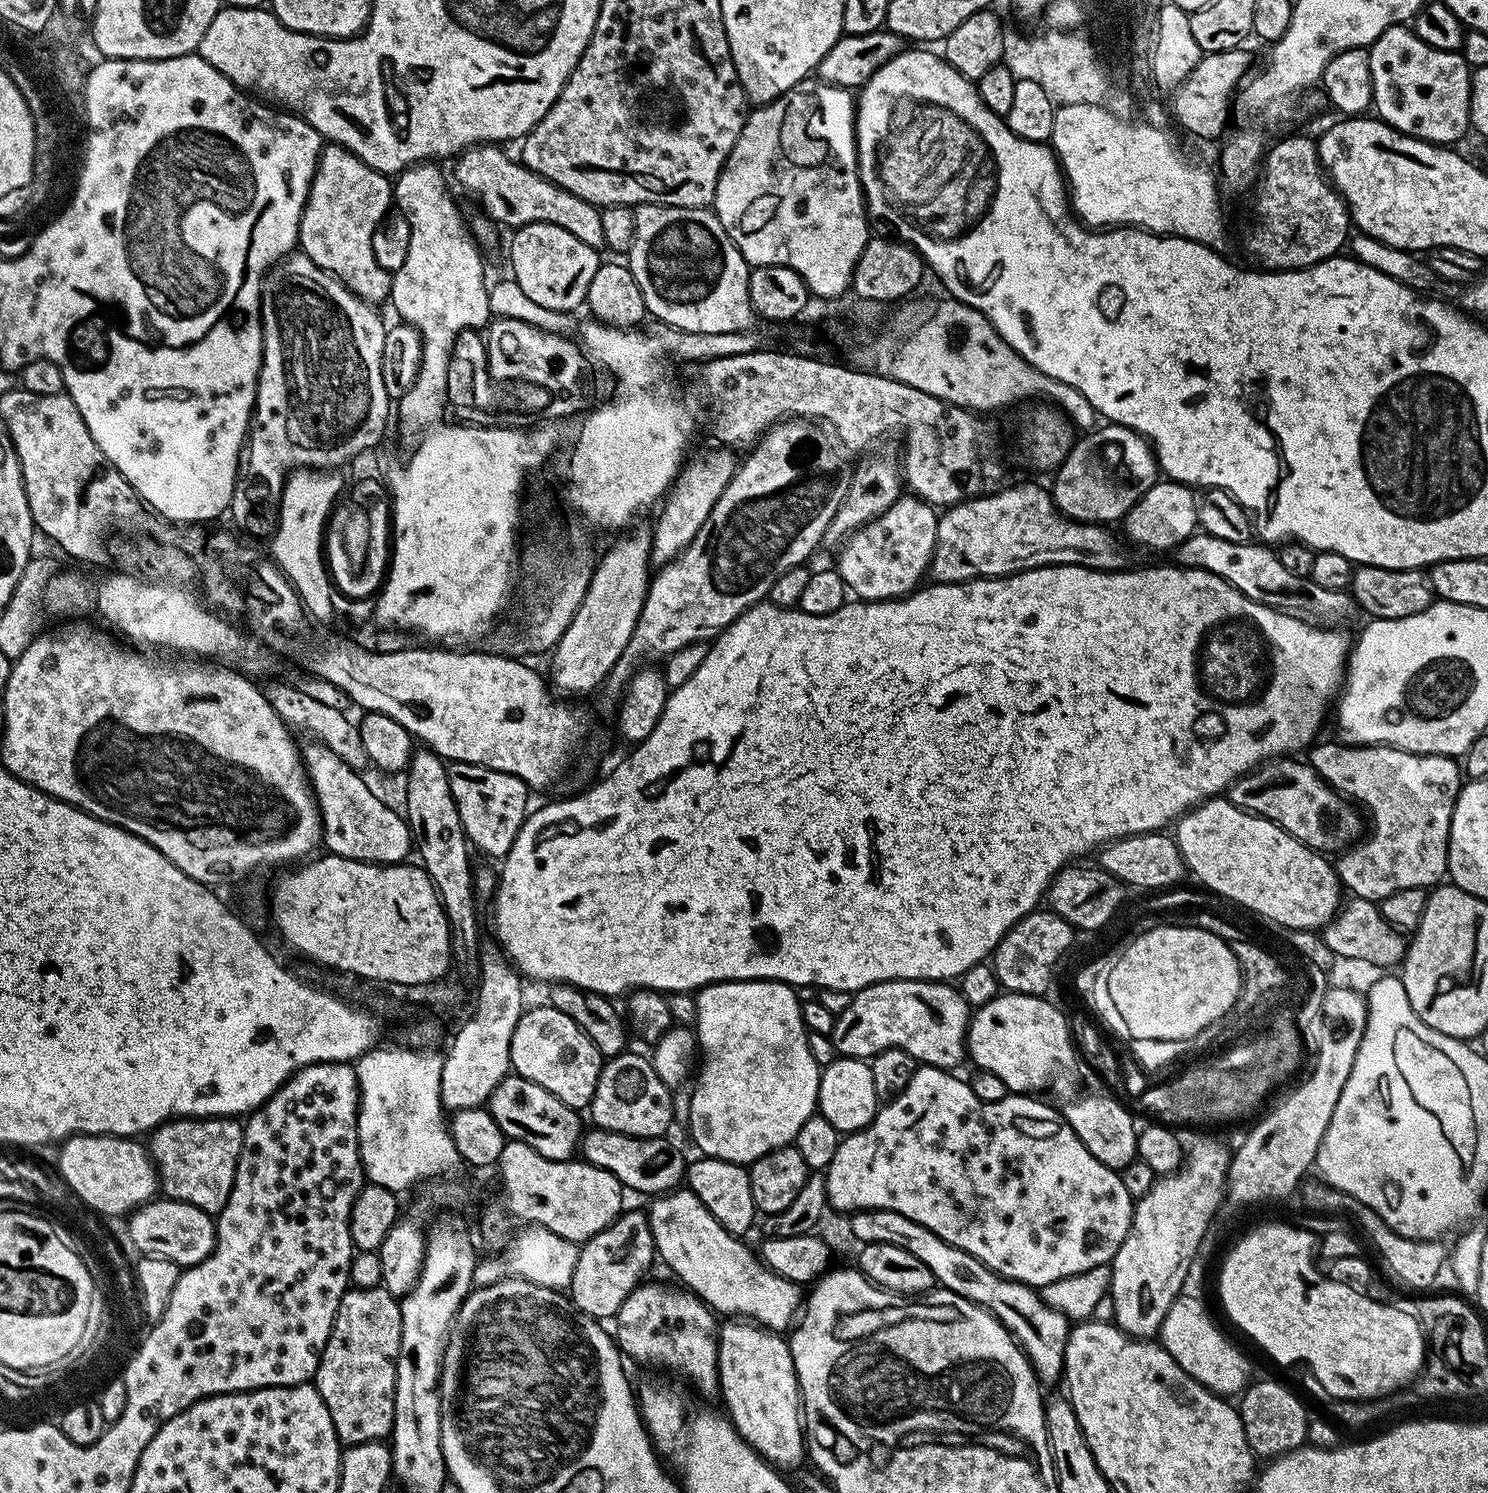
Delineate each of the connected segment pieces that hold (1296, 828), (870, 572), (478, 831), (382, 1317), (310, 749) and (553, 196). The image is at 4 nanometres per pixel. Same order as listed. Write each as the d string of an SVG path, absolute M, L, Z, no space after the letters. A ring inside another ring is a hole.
M1277 758L1265 760L1258 768L1253 768L1244 776L1231 784L1226 793L1226 799L1236 808L1243 808L1246 812L1253 812L1255 816L1266 818L1274 822L1282 830L1286 830L1296 840L1301 840L1308 848L1315 848L1321 854L1343 853L1353 847L1365 835L1366 820L1361 809L1353 801L1335 792L1328 783L1320 777L1311 763L1304 764L1300 758Z
M901 494L884 513L862 525L839 545L834 567L844 579L845 589L864 602L890 600L915 592L932 562L937 519L933 505L919 496Z
M449 763L448 777L450 794L454 794L454 802L458 802L458 818L462 818L469 845L488 856L507 856L510 846L514 846L514 838L518 838L518 830L524 825L524 817L530 811L528 785L514 774L477 764Z
M349 1287L342 1302L338 1302L338 1314L330 1330L320 1365L314 1377L318 1394L330 1410L330 1422L338 1434L341 1445L361 1444L371 1440L384 1440L391 1437L394 1422L394 1394L396 1393L396 1359L402 1342L402 1314L400 1300L392 1296L384 1287Z
M311 742L303 745L302 759L312 795L320 810L322 844L331 855L367 860L370 864L403 864L414 848L412 829L407 819L372 793L361 773L347 765L327 745Z
M495 143L478 144L464 149L455 157L456 180L472 196L480 199L483 215L497 225L505 224L508 230L515 230L524 224L550 222L570 230L574 238L586 242L586 246L603 249L601 209L588 204L582 198L559 188L554 182L542 178L537 172L524 167L519 159L504 156L503 147Z

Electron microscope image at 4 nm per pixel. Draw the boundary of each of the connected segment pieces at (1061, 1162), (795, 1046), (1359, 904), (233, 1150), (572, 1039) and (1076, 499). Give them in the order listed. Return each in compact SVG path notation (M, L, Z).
M917 1067L914 1078L910 1078L910 1086L906 1086L906 1090L898 1094L898 1098L881 1103L877 1107L876 1116L866 1127L859 1128L857 1132L849 1132L841 1139L823 1178L826 1182L828 1203L833 1209L836 1207L845 1214L869 1210L894 1210L898 1214L906 1214L906 1218L938 1234L942 1242L978 1258L978 1262L982 1262L998 1275L1019 1284L1028 1284L1037 1290L1048 1283L1058 1282L1059 1279L1082 1274L1092 1267L1107 1265L1114 1258L1118 1246L1122 1246L1132 1225L1134 1201L1130 1194L1126 1194L1126 1186L1122 1186L1120 1172L1098 1162L1098 1158L1094 1158L1094 1154L1086 1150L1078 1134L1074 1134L1068 1121L1057 1109L1055 1112L1050 1105L1043 1104L1040 1098L1032 1094L1009 1094L998 1102L982 1102L978 1094L974 1094L967 1079L959 1080L956 1074L942 1068Z
M726 980L718 984L706 984L695 993L696 996L696 1024L694 1035L698 1045L698 1056L702 1063L695 1073L696 1085L692 1088L692 1097L688 1100L688 1128L692 1131L692 1140L701 1148L704 1156L713 1156L726 1162L734 1162L745 1166L752 1161L762 1158L775 1148L787 1148L795 1141L798 1130L802 1130L802 1122L814 1115L820 1098L821 1065L816 1065L816 1056L808 1045L810 1033L802 1022L800 1009L801 997L796 997L797 989L783 980Z
M1361 896L1349 899L1349 901L1349 904L1347 901L1340 911L1324 925L1322 937L1325 945L1337 958L1362 958L1363 961L1374 962L1385 970L1391 969L1391 964L1399 965L1409 945L1405 933L1395 928L1381 914L1377 901L1367 900Z
M205 1116L203 1118L177 1118L169 1120L167 1124L161 1124L159 1128L151 1133L150 1139L150 1155L152 1162L156 1166L156 1174L158 1177L159 1187L162 1189L163 1195L169 1200L181 1200L190 1206L198 1206L198 1210L209 1214L219 1214L226 1206L226 1198L230 1198L230 1190L234 1186L234 1174L238 1166L238 1158L242 1150L242 1142L244 1141L244 1125L239 1119L230 1116Z
M551 1006L545 1008L529 1007L522 1015L510 1042L511 1071L530 1082L538 1082L554 1098L562 1098L566 1106L584 1110L591 1105L594 1090L598 1086L602 1057L590 1042L590 1038L562 1010Z
M1105 423L1096 426L1091 431L1085 431L1072 445L1070 454L1055 469L1056 481L1050 484L1052 501L1060 509L1063 516L1069 516L1071 520L1082 520L1086 524L1107 525L1108 520L1123 521L1128 511L1140 501L1140 496L1146 494L1158 482L1158 465L1156 453L1152 451L1151 444L1140 436L1132 428L1125 424Z

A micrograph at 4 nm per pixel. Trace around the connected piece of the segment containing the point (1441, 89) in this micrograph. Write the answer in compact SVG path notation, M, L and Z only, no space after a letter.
M1395 24L1381 34L1368 48L1370 78L1372 79L1372 102L1374 112L1384 123L1397 128L1403 136L1413 136L1437 146L1455 145L1455 140L1470 132L1470 98L1472 97L1472 72L1460 52L1438 50L1422 38L1418 38L1411 27Z

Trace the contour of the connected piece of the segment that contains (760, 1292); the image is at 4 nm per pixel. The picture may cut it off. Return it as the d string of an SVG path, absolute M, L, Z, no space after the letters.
M687 1186L665 1192L664 1195L655 1197L649 1204L652 1205L646 1208L646 1215L656 1243L656 1256L664 1259L665 1266L681 1280L679 1283L687 1291L699 1296L713 1312L717 1314L725 1312L728 1315L725 1317L740 1317L777 1334L793 1327L802 1308L801 1285L790 1282L770 1271L759 1255L753 1249L751 1252L743 1244L745 1241L741 1237L732 1235L720 1225L718 1218L714 1218L714 1214L710 1214L710 1210L706 1210L706 1206L702 1206L702 1202Z

